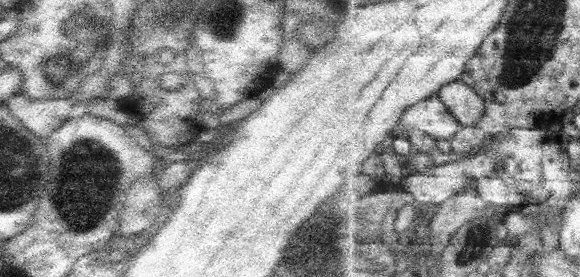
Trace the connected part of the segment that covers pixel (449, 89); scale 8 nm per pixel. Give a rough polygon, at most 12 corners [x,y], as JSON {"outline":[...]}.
{"outline":[[462,79],[437,96],[465,128],[480,123],[484,97]]}

